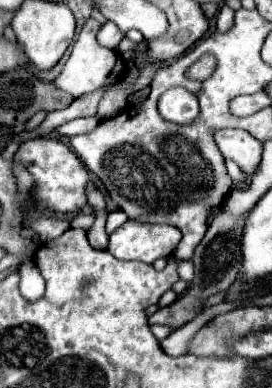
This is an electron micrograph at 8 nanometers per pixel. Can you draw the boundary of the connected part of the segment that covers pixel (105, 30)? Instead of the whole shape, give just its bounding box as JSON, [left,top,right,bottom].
[98,22,124,48]

